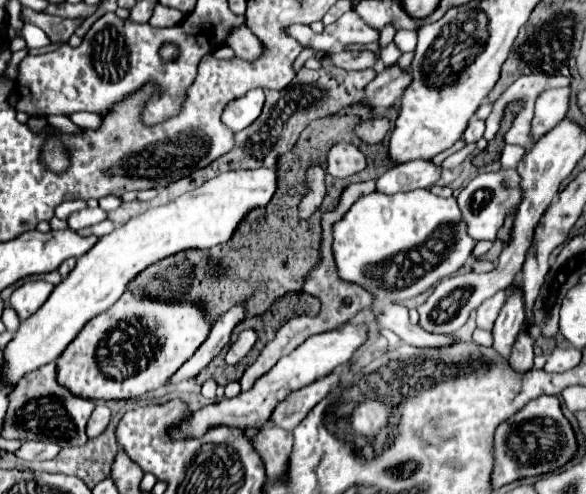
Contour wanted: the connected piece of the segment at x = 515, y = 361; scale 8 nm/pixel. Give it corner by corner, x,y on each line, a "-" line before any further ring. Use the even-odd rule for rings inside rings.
523,330
521,336
517,336
517,342
511,350
509,364
519,374
527,374
533,368
533,336
529,332

